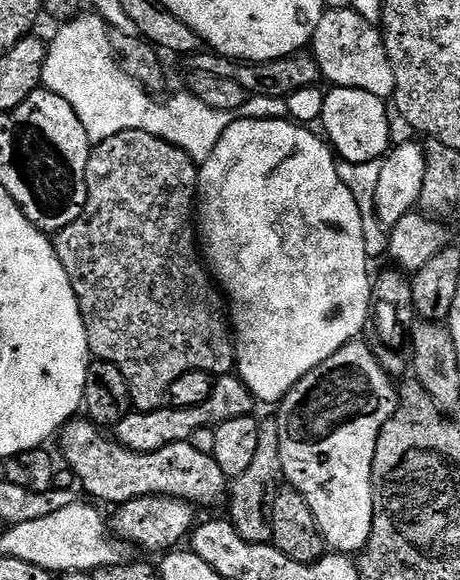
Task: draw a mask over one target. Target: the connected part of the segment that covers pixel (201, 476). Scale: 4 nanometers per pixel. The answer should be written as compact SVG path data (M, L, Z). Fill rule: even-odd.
M81 416L67 423L59 431L61 438L61 454L65 457L64 465L73 470L77 477L80 489L85 489L98 503L113 502L120 504L130 502L136 498L152 498L160 496L163 498L181 498L184 502L193 503L194 507L213 506L225 494L227 479L223 468L215 461L212 454L199 452L199 448L188 442L176 442L167 448L159 448L155 452L140 454L131 452L125 446L120 446L112 437L104 438L102 431L88 417Z

